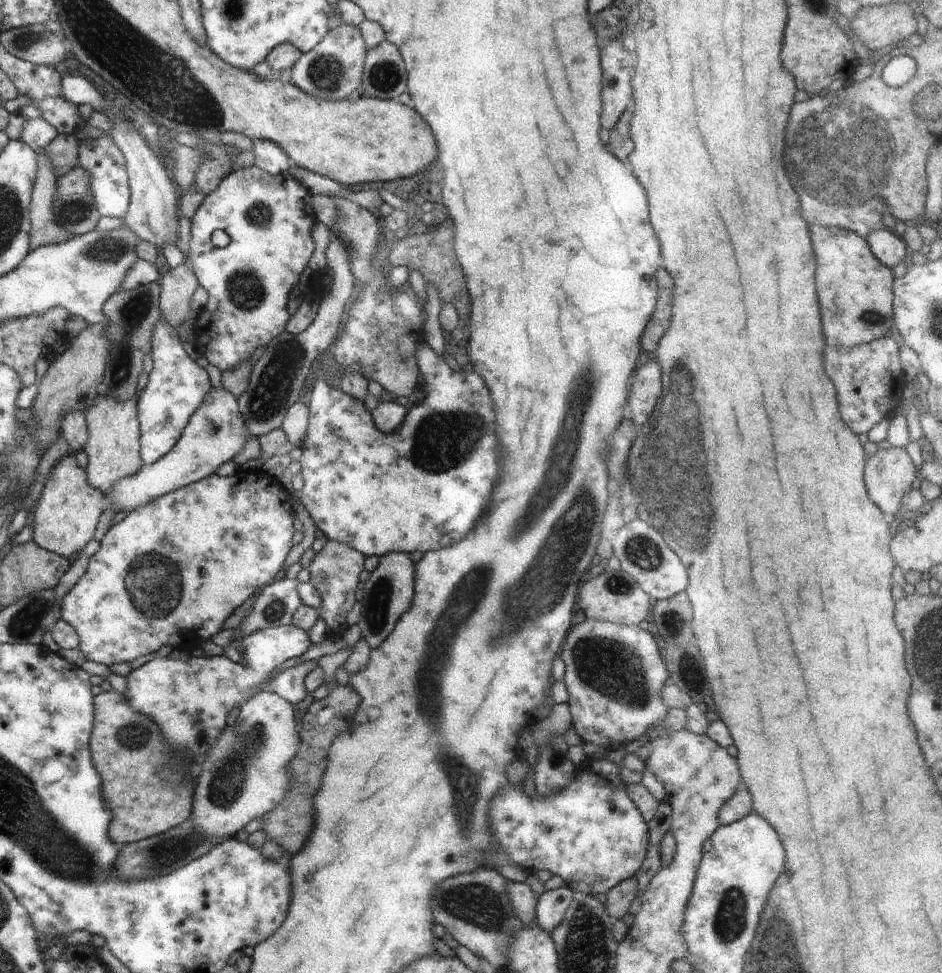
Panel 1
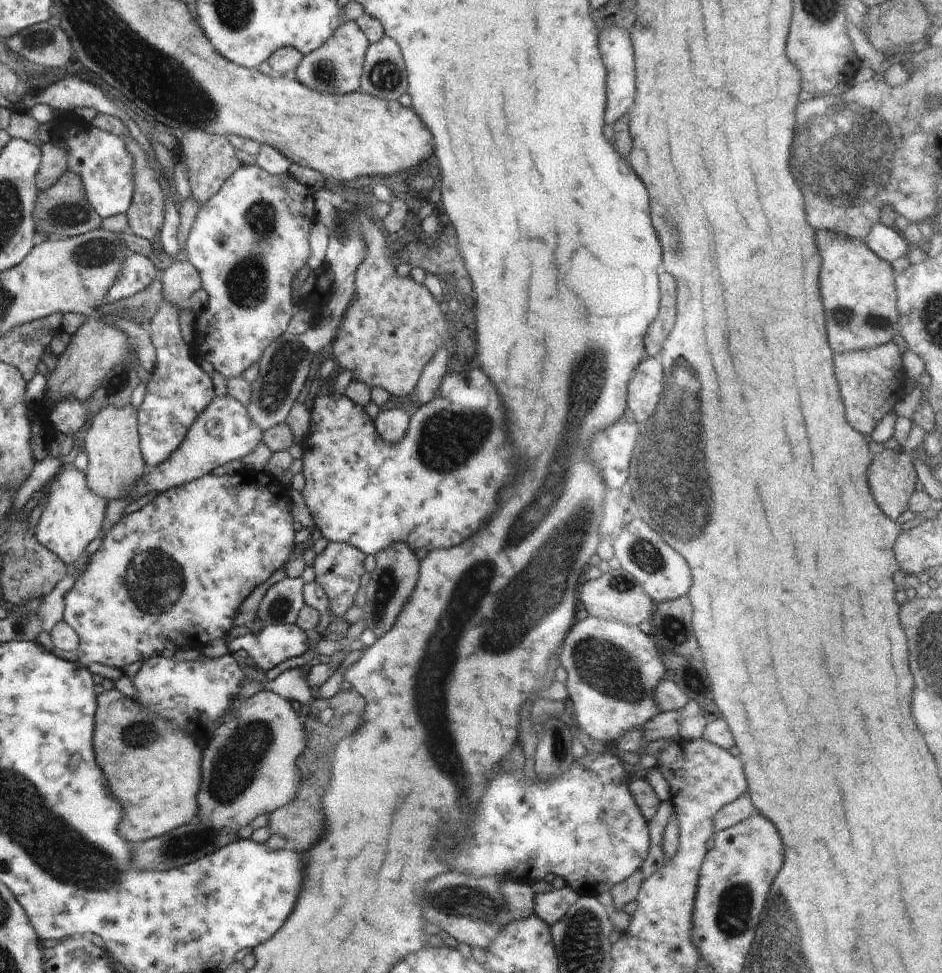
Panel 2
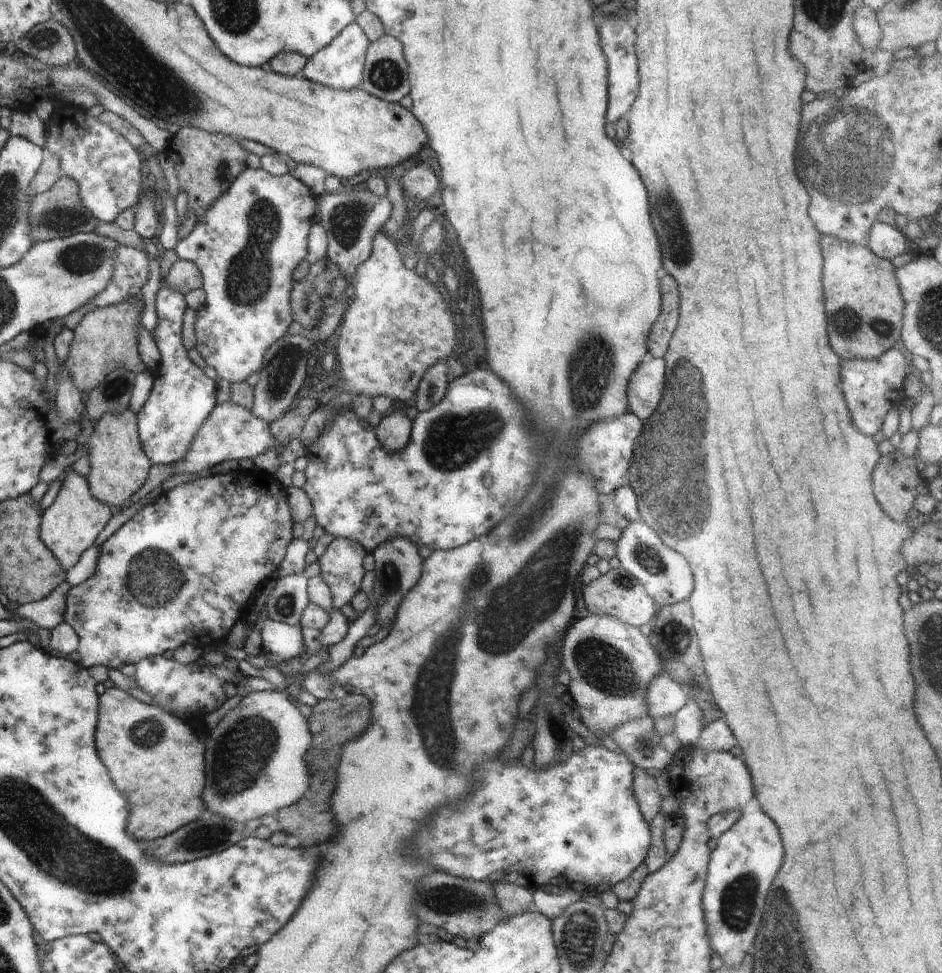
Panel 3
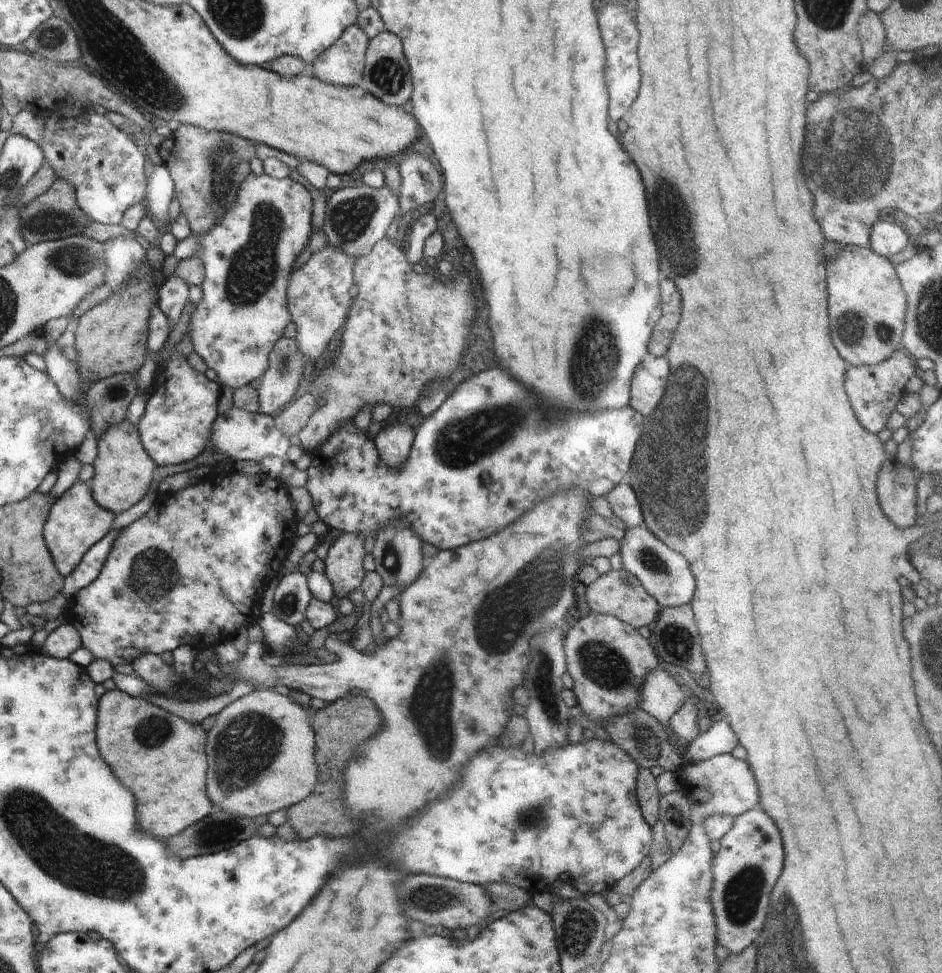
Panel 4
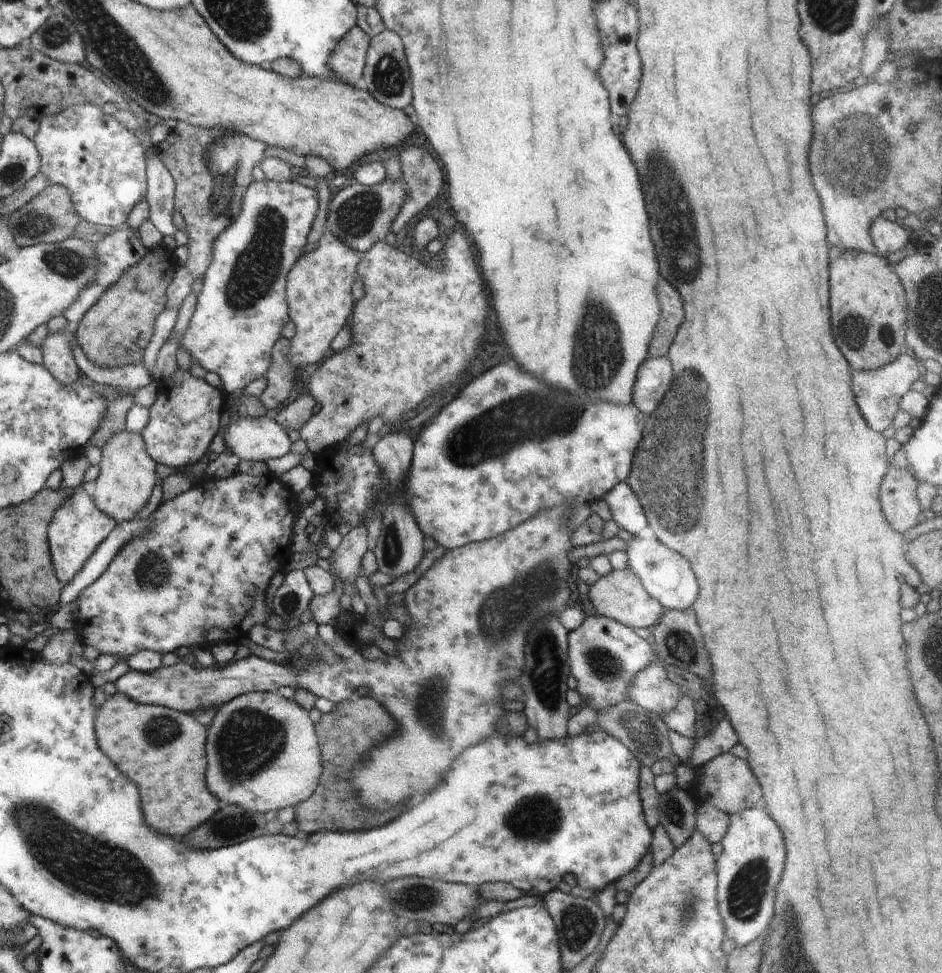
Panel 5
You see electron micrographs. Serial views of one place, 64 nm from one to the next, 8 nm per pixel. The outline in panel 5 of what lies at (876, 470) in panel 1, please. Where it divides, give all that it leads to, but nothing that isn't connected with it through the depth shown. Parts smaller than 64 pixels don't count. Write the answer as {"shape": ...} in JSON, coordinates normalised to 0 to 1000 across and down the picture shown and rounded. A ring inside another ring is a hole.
{"shape":[[[942,481],[934,498],[934,518],[941,534],[954,548],[961,548],[980,534],[972,509],[975,493],[965,482]]]}

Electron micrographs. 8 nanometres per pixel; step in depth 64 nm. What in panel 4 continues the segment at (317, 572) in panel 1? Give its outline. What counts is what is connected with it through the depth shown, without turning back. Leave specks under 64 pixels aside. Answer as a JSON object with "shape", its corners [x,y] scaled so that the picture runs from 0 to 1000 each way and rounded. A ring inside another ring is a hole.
{"shape":[[[363,548],[356,554],[344,573],[344,590],[352,599],[358,616],[368,614],[374,607],[382,605],[387,591],[385,576],[387,553],[384,550]]]}

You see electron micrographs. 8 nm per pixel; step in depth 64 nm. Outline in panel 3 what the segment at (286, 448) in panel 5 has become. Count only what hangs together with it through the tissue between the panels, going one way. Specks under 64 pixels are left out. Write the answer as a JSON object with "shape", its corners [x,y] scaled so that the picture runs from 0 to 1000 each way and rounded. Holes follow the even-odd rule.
{"shape":[[[246,412],[238,413],[237,415],[229,416],[220,430],[217,438],[211,443],[207,444],[207,451],[203,452],[201,465],[194,469],[194,472],[189,472],[186,476],[182,477],[182,485],[177,492],[182,489],[200,489],[200,487],[210,487],[217,481],[231,483],[231,478],[240,473],[268,473],[274,468],[277,469],[285,461],[293,461],[294,467],[298,466],[301,459],[297,459],[288,447],[286,436],[265,423],[262,419],[255,417],[255,415],[247,414]]]}

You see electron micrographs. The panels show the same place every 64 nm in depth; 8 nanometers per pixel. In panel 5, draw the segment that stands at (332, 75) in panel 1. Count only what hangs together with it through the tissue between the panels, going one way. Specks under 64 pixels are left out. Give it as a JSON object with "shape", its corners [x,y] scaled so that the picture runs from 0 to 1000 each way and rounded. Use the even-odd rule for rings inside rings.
{"shape":[[[379,25],[356,45],[347,66],[359,83],[370,87],[383,87],[393,42],[391,34]]]}

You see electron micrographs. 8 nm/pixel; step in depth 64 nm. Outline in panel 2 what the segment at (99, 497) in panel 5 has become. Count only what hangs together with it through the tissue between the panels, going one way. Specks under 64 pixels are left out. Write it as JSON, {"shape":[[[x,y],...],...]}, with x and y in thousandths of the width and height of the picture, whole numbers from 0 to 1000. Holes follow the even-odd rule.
{"shape":[[[138,415],[131,418],[113,416],[96,424],[88,464],[93,469],[92,497],[99,507],[116,516],[136,510],[139,502],[152,491],[155,473],[151,473],[152,467],[149,467],[146,441],[144,421]]]}

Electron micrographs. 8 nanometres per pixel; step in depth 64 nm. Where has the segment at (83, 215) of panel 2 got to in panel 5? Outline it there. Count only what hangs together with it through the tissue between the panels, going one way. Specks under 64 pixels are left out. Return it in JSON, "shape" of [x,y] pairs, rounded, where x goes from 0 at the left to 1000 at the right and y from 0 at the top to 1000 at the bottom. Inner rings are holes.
{"shape":[[[52,189],[34,202],[23,214],[10,222],[16,250],[20,255],[45,250],[66,250],[79,240],[79,234],[87,226],[81,218],[75,197],[66,190]]]}

